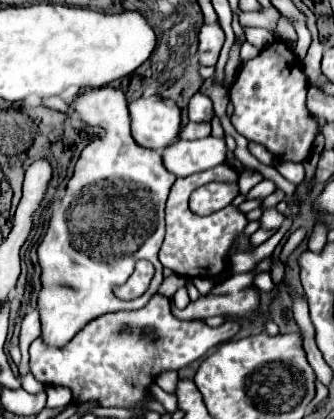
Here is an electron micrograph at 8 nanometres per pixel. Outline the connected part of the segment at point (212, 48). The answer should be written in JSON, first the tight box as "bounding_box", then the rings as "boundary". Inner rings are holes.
{"bounding_box":[199,23,225,67],"boundary":[[[211,23],[211,25],[203,25],[199,31],[199,65],[203,67],[213,67],[219,59],[219,51],[223,47],[225,35],[219,27],[219,23]]]}

